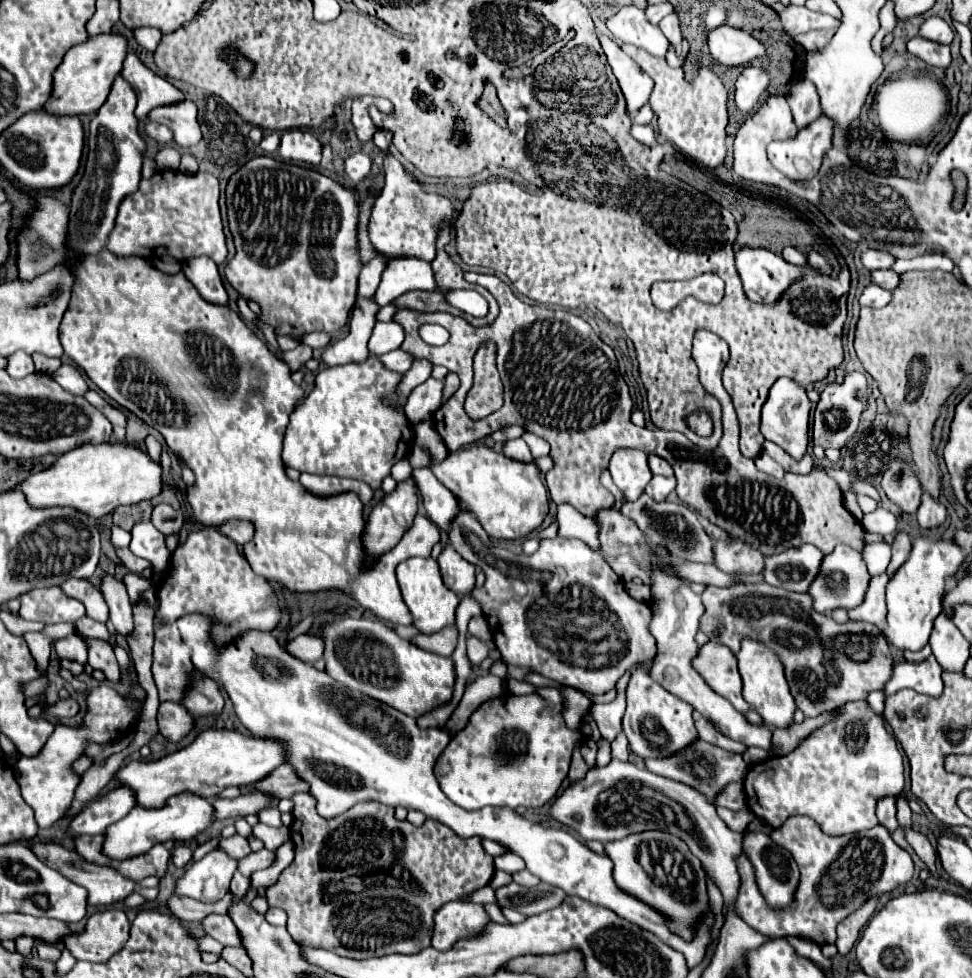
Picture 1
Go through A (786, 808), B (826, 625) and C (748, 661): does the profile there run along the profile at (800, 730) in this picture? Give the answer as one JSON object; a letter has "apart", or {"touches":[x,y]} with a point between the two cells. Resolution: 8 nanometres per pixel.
{"A":{"touches":[807,736]},"B":{"touches":[817,715]},"C":{"touches":[783,727]}}

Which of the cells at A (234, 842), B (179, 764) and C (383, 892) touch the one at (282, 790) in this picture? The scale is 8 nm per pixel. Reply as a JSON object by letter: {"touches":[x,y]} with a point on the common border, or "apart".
{"A":"apart","B":{"touches":[267,774]},"C":{"touches":[299,792]}}

